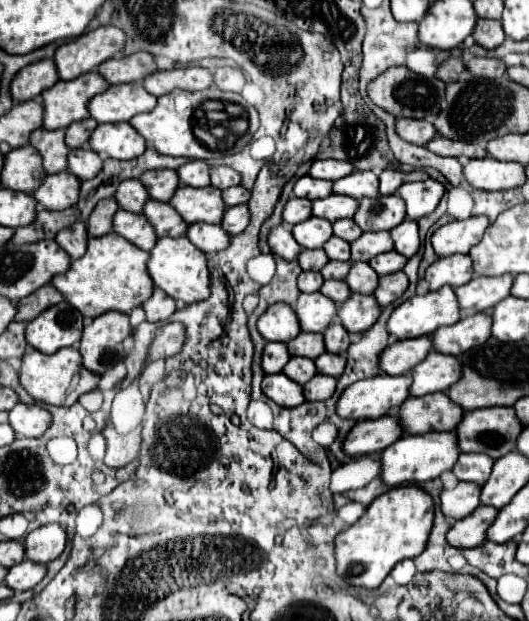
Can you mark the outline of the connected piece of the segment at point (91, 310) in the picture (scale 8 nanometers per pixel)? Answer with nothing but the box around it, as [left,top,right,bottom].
[53,233,153,317]

